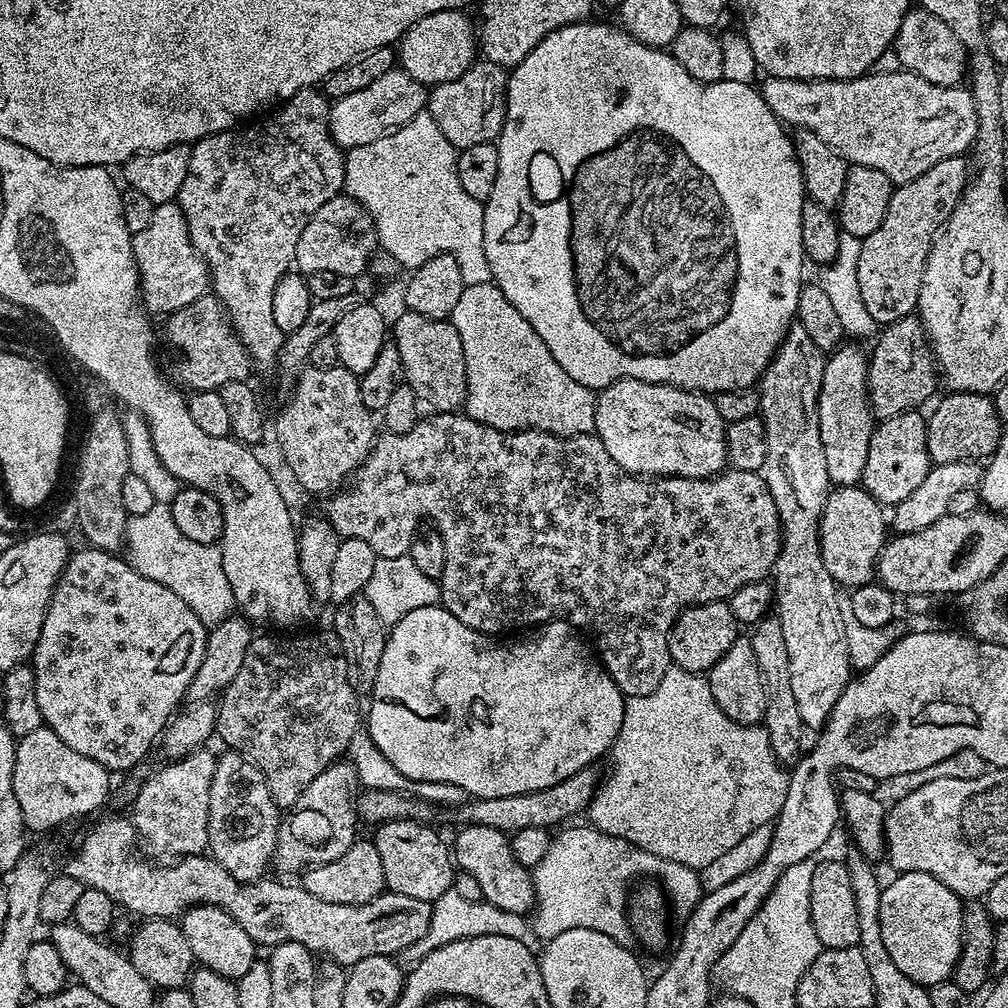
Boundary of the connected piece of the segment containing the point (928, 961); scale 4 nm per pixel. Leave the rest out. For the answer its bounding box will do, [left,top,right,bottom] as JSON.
[880,872,964,986]

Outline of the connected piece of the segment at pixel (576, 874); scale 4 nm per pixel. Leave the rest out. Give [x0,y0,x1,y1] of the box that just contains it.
[402,826,702,962]

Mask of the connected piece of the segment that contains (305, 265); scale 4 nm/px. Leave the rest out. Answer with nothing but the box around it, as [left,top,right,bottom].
[295,194,378,277]

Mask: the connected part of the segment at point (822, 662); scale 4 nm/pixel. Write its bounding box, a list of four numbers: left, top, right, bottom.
[758,322,854,730]

